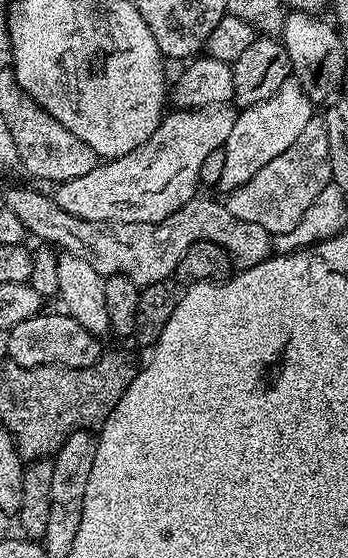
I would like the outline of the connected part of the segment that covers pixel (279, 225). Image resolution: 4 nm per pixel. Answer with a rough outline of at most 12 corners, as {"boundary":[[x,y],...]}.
{"boundary":[[324,117],[223,205],[276,236],[332,180]]}

